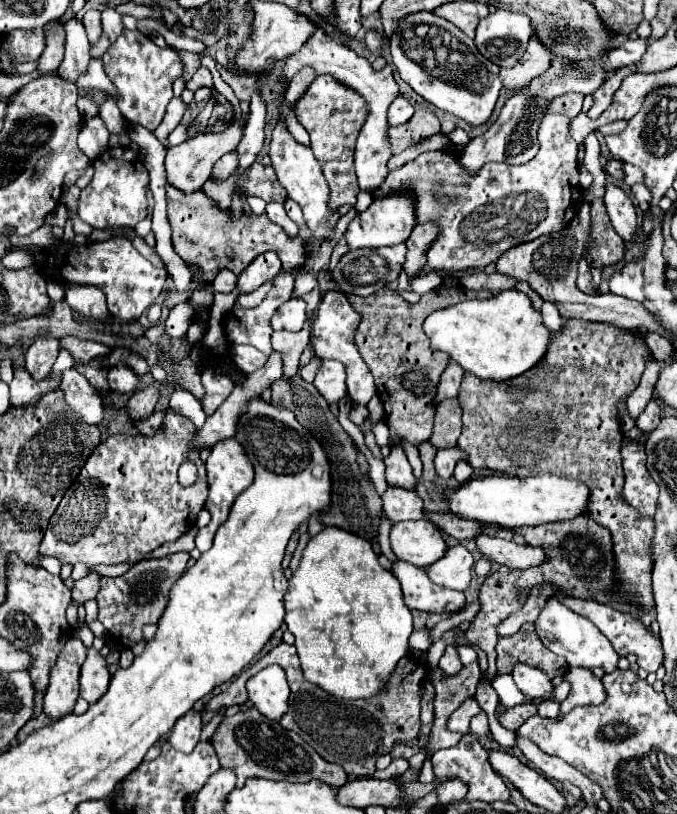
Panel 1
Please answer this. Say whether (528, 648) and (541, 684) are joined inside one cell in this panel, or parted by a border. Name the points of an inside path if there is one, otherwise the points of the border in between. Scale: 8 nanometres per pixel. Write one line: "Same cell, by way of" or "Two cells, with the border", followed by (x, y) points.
Two cells, with the border (510, 673), (512, 666), (516, 662), (523, 662), (541, 669), (541, 671), (547, 674), (549, 679), (552, 679)

